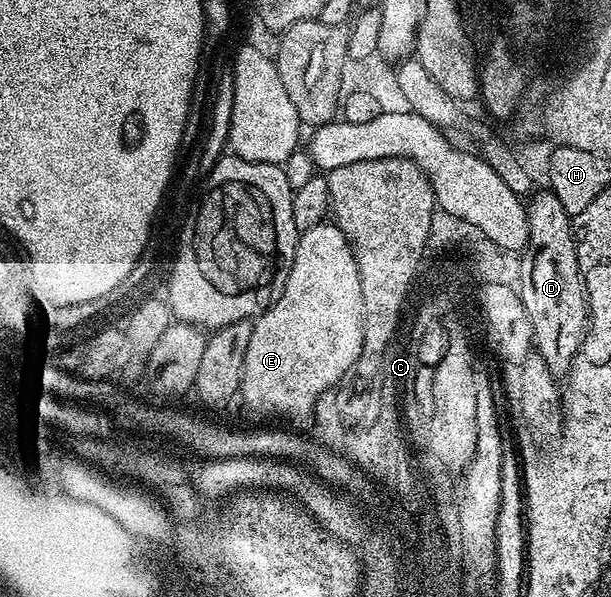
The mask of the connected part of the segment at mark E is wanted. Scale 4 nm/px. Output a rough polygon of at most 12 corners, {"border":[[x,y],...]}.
{"border":[[333,222],[299,237],[251,325],[253,415],[310,425],[362,352],[361,278]]}

